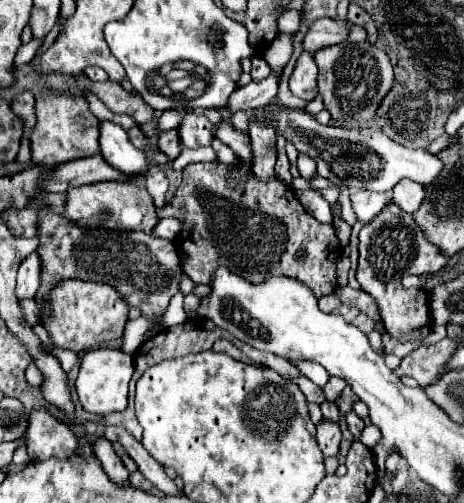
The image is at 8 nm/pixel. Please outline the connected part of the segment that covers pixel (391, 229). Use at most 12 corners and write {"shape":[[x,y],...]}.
{"shape":[[398,205],[360,229],[356,279],[398,341],[430,335],[428,293],[404,275],[438,273]]}

